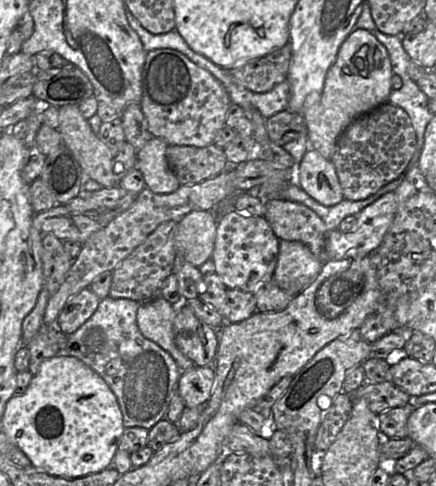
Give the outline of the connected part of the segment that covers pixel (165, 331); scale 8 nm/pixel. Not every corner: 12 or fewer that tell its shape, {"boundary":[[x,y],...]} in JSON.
{"boundary":[[161,297],[140,303],[142,335],[166,350],[181,371],[195,364],[177,347],[178,305]]}

